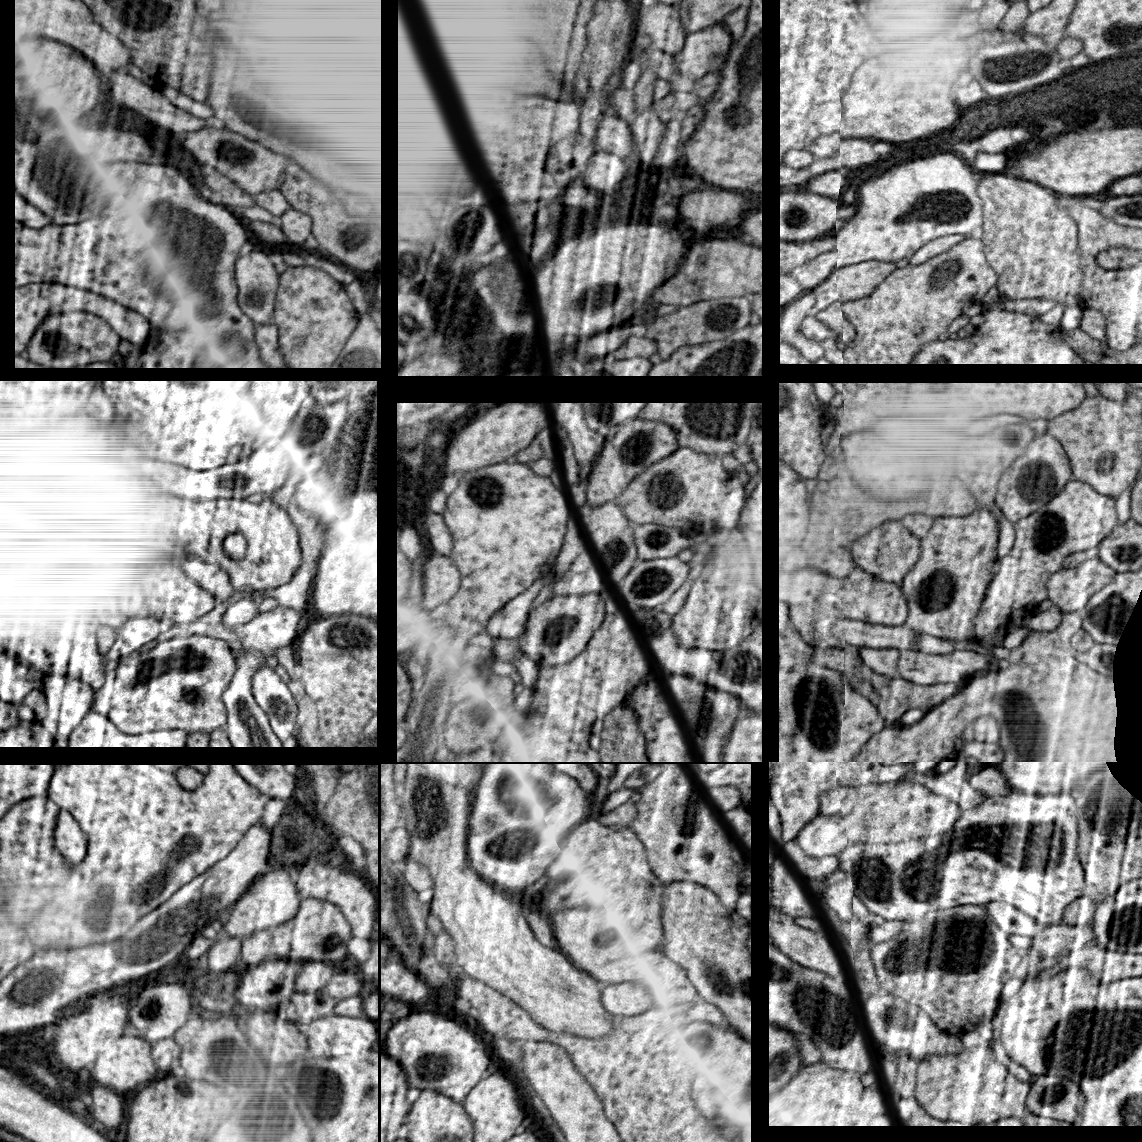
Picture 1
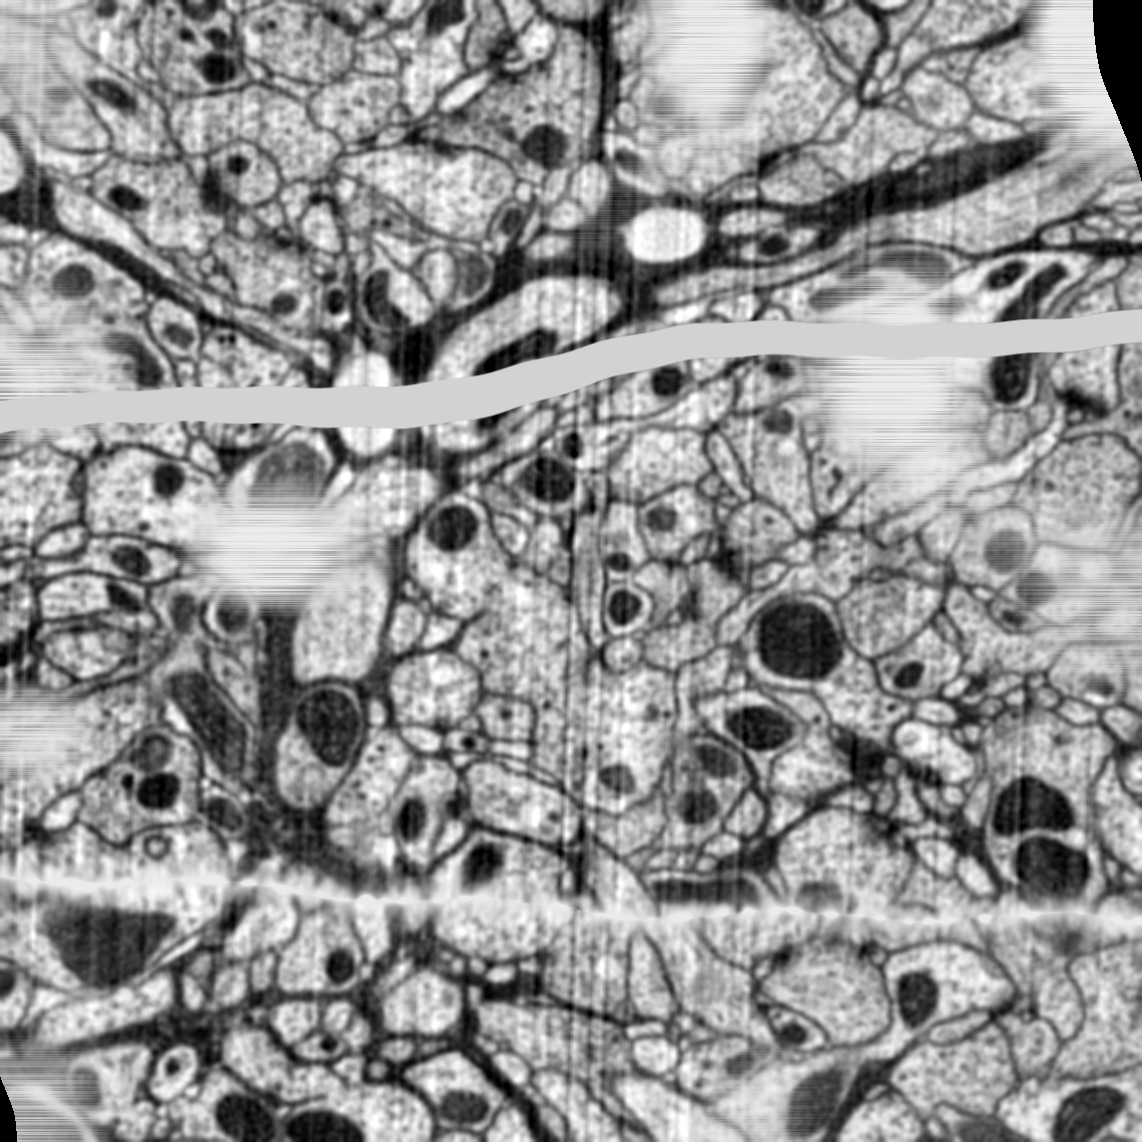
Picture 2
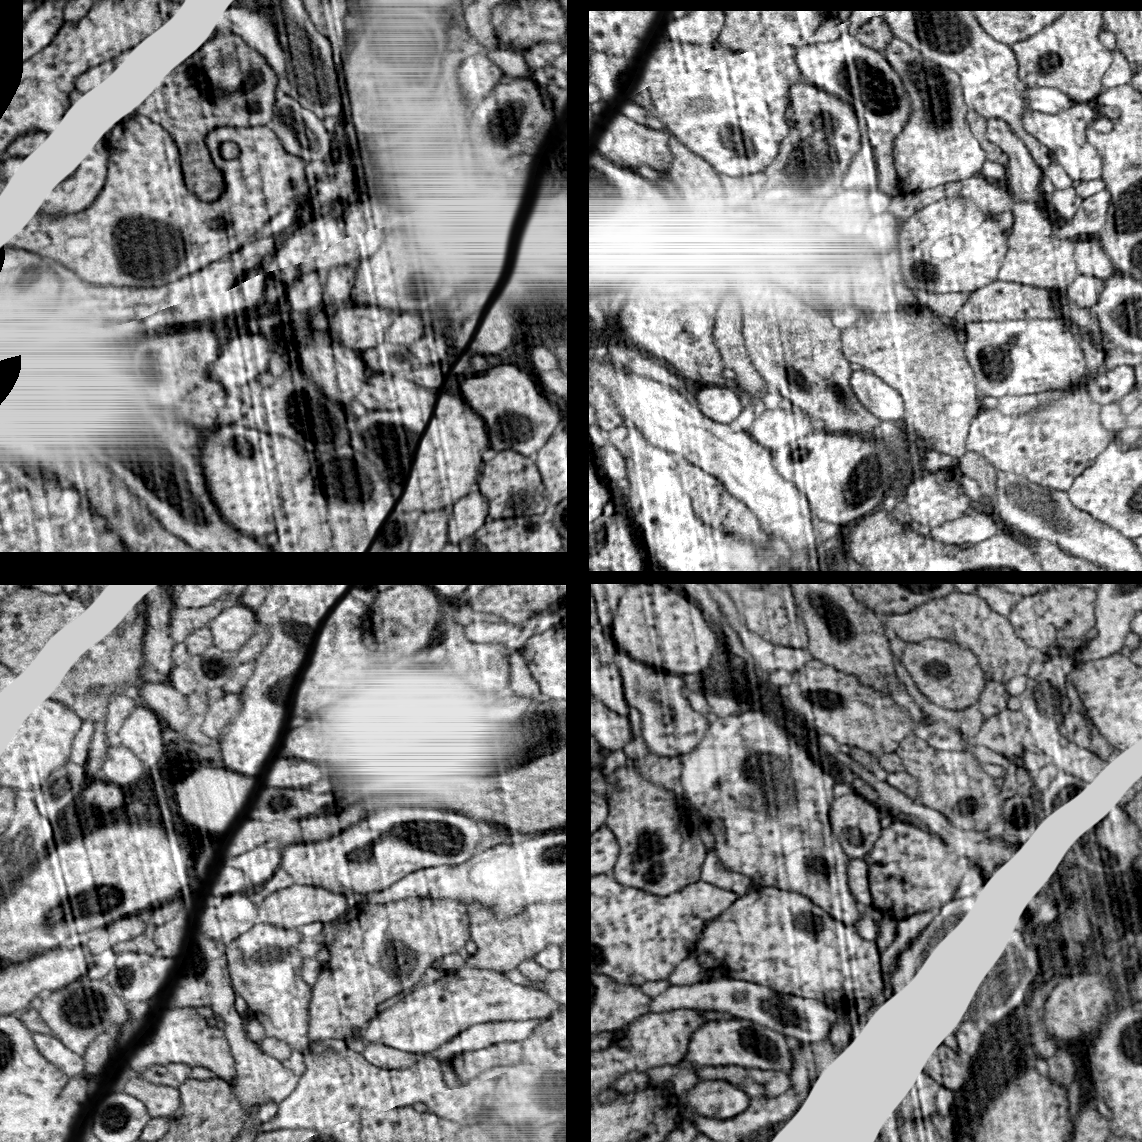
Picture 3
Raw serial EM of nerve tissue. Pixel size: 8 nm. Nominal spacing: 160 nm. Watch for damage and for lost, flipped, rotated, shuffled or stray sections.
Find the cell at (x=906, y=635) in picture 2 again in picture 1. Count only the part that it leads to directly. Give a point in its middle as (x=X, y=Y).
(x=887, y=552)

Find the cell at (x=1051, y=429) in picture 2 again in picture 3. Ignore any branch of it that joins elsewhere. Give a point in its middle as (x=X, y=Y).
(x=480, y=1036)

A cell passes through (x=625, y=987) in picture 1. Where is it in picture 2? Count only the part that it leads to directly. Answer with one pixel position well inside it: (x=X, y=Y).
(x=658, y=1056)

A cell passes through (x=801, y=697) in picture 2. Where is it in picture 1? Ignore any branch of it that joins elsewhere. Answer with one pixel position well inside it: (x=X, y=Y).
(x=817, y=756)

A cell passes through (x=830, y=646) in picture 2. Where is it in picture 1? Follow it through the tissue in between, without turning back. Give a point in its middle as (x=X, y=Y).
(x=823, y=610)

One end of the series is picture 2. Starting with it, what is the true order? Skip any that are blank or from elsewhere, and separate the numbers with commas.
2, 3, 1

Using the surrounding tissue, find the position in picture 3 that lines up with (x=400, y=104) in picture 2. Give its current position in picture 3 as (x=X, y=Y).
(x=1109, y=625)

